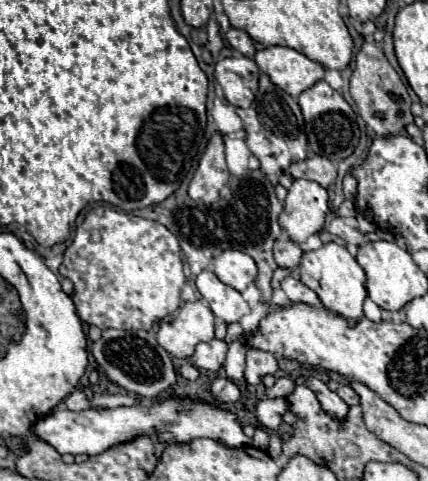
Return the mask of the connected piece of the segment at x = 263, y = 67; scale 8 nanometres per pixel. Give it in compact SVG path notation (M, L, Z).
M266 47L254 55L254 63L270 81L292 97L324 77L324 67L290 47Z

